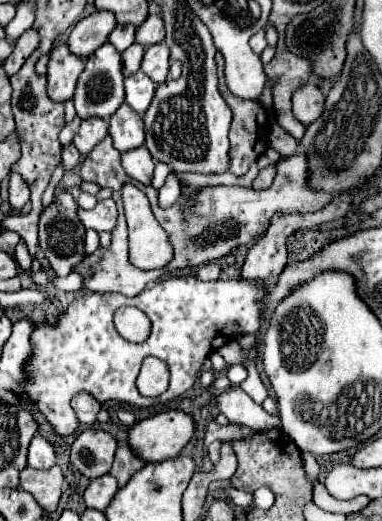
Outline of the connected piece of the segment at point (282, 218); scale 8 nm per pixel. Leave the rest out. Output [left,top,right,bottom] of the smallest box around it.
[240,199,350,291]

